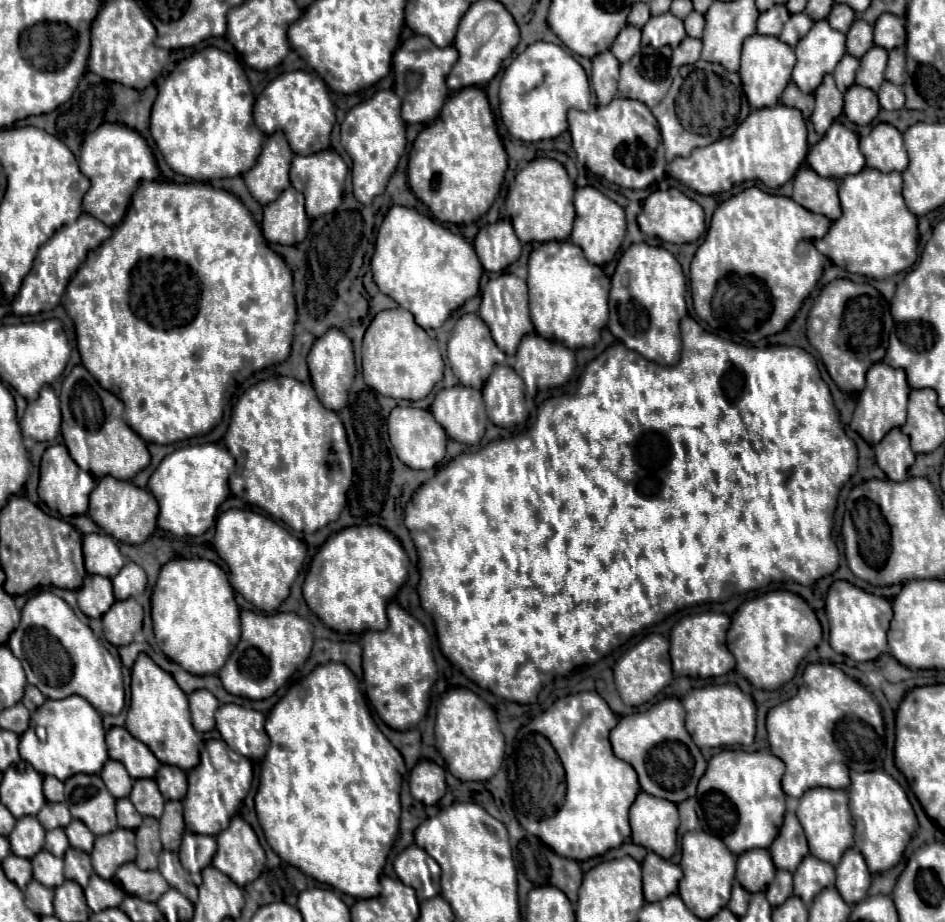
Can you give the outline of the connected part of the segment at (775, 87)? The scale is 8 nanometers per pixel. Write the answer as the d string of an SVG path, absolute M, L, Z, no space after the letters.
M753 34L749 40L743 44L743 54L741 54L741 68L739 76L743 82L743 92L751 104L751 108L767 108L779 102L781 92L791 80L791 72L795 66L795 52L791 46L783 44L775 36L761 36Z

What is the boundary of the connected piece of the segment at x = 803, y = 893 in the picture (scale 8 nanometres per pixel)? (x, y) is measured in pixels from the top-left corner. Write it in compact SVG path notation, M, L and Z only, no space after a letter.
M805 856L805 860L793 874L793 882L795 896L801 896L801 900L805 900L805 904L809 906L823 888L835 884L835 870L827 862L821 862L813 856Z

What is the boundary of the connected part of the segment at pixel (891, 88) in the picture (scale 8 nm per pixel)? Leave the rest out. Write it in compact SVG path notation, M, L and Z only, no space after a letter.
M885 80L885 84L881 86L881 90L877 92L877 96L879 96L881 108L885 108L885 110L901 110L903 104L905 104L905 94L903 94L903 90L901 90L899 86L887 82L887 80Z

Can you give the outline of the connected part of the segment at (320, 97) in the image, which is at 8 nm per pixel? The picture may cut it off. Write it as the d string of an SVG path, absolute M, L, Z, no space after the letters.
M295 70L277 76L255 102L255 124L263 134L273 134L277 130L285 132L289 146L295 154L317 154L329 148L329 136L335 124L333 102L329 98L325 82L315 72Z

